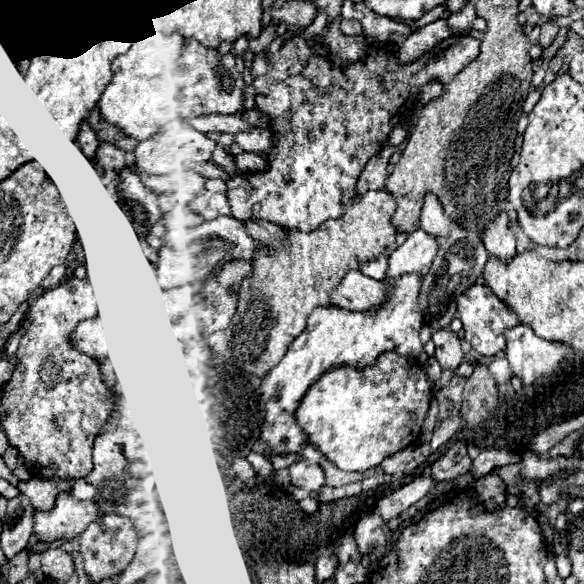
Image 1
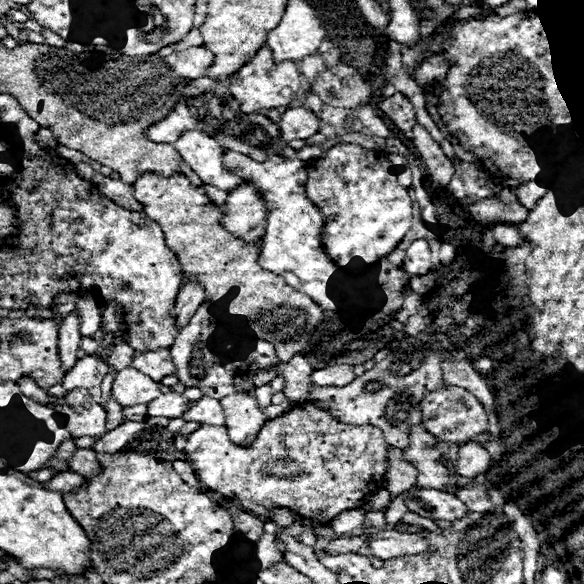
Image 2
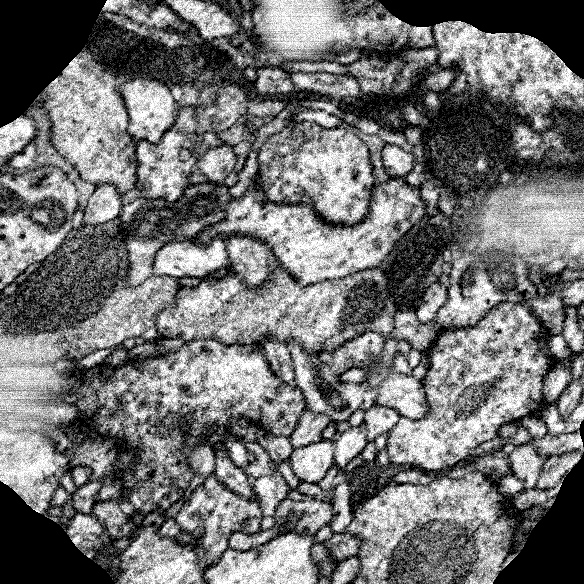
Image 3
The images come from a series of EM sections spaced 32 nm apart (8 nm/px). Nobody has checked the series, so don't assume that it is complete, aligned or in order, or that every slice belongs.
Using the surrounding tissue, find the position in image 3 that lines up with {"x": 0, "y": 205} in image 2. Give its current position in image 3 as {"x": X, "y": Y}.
{"x": 87, "y": 446}

